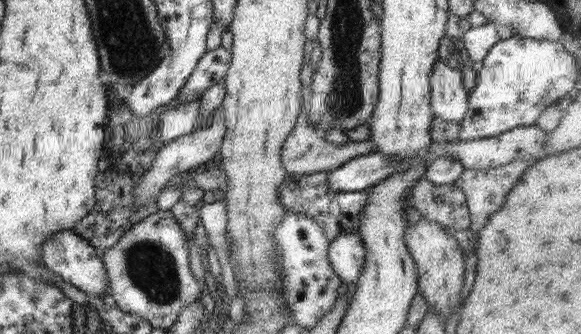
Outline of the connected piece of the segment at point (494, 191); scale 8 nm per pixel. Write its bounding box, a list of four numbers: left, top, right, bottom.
[454,158,538,234]

